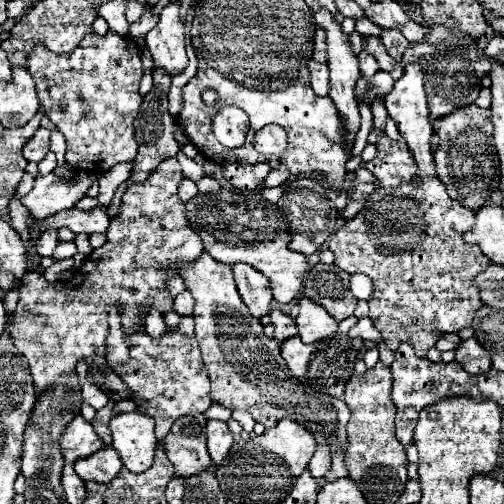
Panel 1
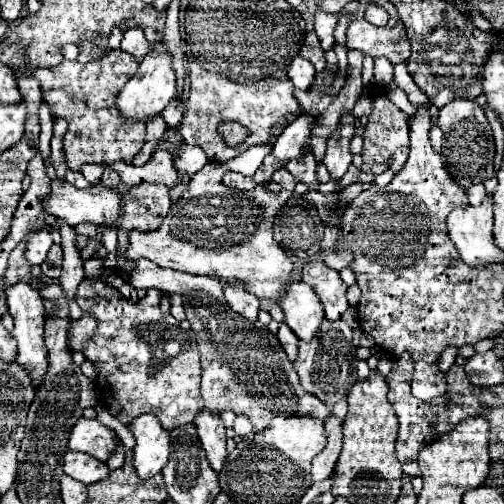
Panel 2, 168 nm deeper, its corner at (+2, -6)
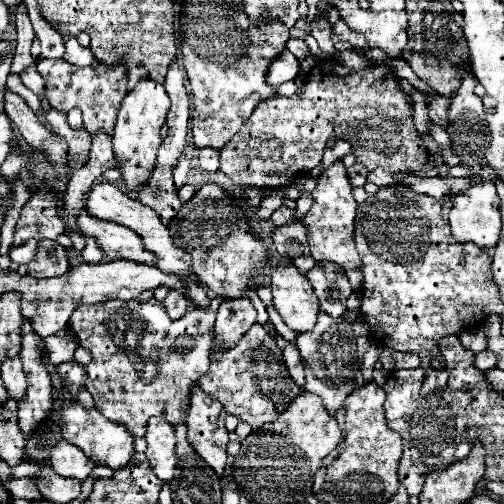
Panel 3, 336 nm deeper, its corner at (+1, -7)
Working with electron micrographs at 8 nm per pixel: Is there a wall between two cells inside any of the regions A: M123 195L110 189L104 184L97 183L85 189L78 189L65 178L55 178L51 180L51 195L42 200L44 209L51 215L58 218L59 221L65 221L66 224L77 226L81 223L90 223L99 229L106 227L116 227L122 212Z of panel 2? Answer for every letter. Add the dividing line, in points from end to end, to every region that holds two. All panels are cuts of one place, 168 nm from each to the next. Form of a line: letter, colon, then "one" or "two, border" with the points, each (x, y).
A: one

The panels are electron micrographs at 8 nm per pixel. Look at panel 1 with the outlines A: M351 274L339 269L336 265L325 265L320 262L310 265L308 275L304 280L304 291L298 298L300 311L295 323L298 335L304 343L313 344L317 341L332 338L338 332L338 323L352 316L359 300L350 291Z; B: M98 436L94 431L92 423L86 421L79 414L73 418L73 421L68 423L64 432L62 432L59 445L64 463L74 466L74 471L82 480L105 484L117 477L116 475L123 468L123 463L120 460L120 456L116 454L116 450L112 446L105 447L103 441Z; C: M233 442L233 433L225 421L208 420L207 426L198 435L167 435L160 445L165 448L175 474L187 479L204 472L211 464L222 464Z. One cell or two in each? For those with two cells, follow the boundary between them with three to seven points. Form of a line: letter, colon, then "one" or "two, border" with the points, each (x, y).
A: two, border (302, 295), (319, 304), (338, 322)
B: two, border (104, 447), (92, 454), (79, 458), (72, 465)
C: two, border (205, 428), (206, 448), (213, 463)

